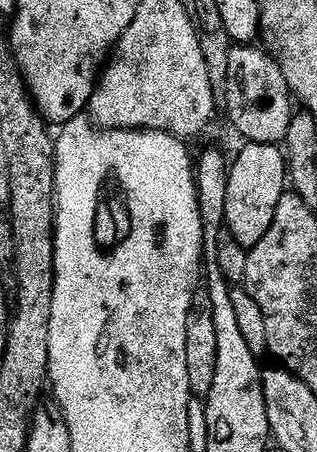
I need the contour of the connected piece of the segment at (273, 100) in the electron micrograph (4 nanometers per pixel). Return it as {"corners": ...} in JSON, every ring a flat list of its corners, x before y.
{"corners":[[235,47,231,50,231,58,229,59,229,91,225,108,231,116,231,125,244,137,244,142,252,145,279,145,286,142,287,132,289,131,289,123,293,116,293,98,291,89,285,83,285,75,281,75,281,67,271,54,262,48,256,47]]}

